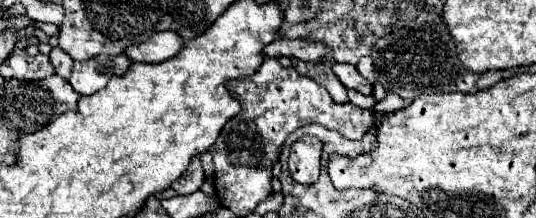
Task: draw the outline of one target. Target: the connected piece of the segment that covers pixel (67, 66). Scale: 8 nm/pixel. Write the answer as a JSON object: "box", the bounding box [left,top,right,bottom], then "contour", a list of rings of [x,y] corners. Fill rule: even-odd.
{"box":[50,47,74,79],"contour":[[[54,47],[54,49],[52,49],[50,61],[52,61],[54,69],[56,69],[56,75],[60,75],[60,77],[64,77],[64,79],[70,77],[70,71],[72,71],[72,63],[74,63],[74,61],[72,61],[68,55],[64,55],[60,47]]]}

